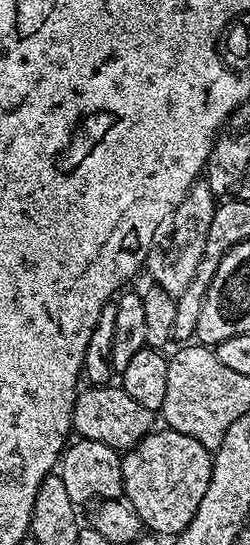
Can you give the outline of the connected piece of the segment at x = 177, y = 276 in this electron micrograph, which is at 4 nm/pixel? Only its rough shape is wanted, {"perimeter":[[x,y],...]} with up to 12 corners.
{"perimeter":[[193,183],[170,218],[166,247],[147,272],[174,297],[186,292],[205,255],[217,196]]}

